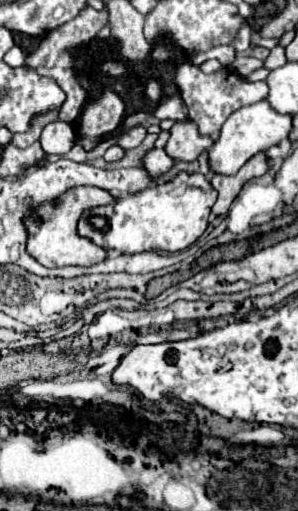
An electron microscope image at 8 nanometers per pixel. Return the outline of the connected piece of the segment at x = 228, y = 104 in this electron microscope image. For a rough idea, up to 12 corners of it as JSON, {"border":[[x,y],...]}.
{"border":[[184,61],[174,81],[200,135],[216,139],[244,105],[268,95],[228,67]]}

